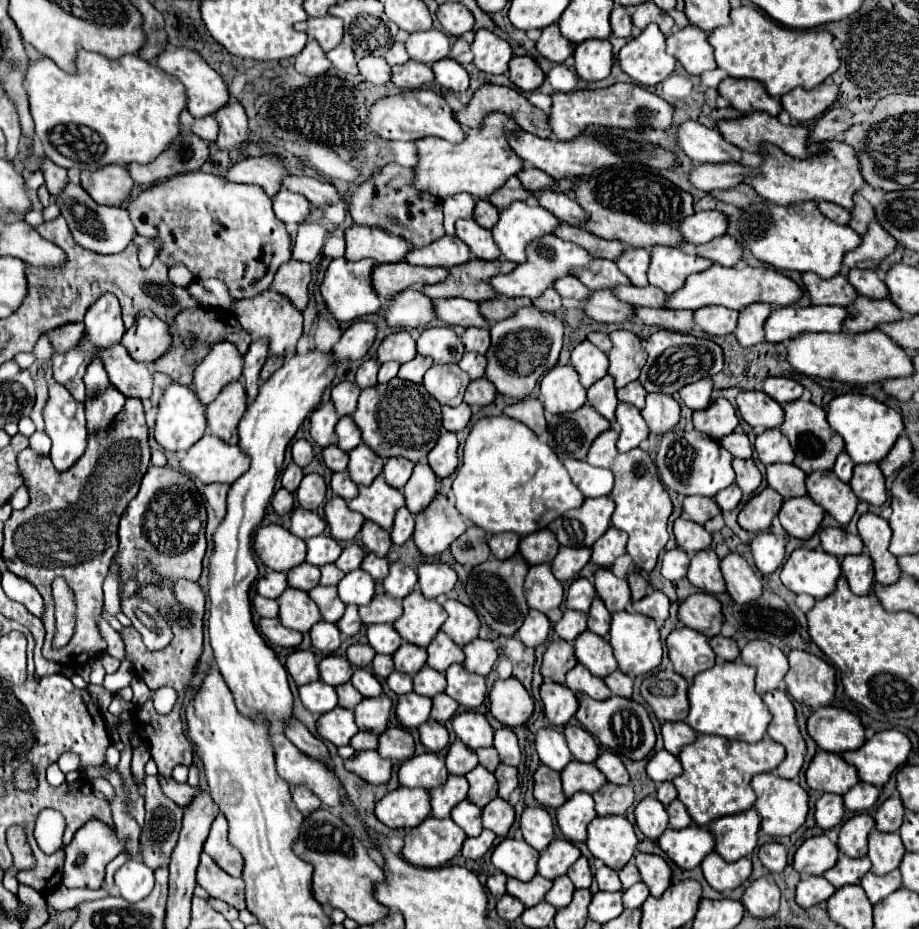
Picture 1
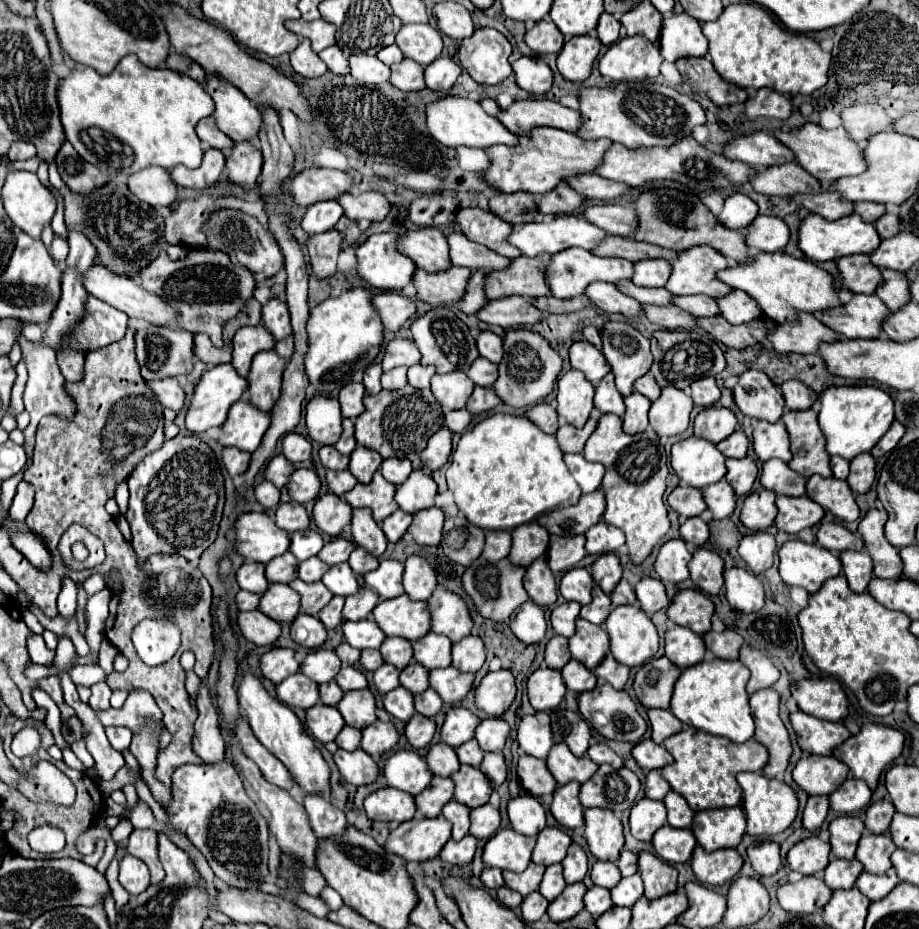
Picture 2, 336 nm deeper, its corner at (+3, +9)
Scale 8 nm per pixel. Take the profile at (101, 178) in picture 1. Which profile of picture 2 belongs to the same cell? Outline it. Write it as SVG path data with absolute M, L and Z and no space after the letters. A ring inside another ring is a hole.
M150 167L132 173L128 177L128 189L134 193L134 197L152 207L170 205L176 201L176 185L162 167Z

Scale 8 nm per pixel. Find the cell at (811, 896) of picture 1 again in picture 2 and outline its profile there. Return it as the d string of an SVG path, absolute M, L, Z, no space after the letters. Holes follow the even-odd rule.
M808 875L798 883L786 883L778 889L778 901L782 909L790 913L814 913L820 911L832 897L832 891L824 879Z

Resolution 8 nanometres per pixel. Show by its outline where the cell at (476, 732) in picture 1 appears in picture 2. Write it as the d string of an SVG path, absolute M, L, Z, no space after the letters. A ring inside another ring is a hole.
M450 707L442 725L442 741L452 749L458 749L462 743L474 739L478 723L480 719L466 707Z

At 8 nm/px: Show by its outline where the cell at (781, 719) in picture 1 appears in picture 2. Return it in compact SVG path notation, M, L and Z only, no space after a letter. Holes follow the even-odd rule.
M766 687L750 695L750 707L756 721L754 739L766 745L766 749L770 751L764 775L770 779L778 779L784 775L792 755L790 735L784 721L780 719L780 695L774 689Z

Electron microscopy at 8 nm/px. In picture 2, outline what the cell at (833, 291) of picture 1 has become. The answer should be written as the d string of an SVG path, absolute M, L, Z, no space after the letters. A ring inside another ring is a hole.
M848 255L836 261L838 273L842 277L842 285L852 293L874 293L878 283L882 281L880 269L870 263L868 255Z

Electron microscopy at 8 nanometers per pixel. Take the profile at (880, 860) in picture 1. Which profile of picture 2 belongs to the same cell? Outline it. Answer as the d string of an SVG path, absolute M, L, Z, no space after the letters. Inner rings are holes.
M864 833L858 841L858 849L856 849L856 859L864 865L866 873L886 873L892 867L890 855L896 849L890 833L882 833L882 835L874 835L874 833Z

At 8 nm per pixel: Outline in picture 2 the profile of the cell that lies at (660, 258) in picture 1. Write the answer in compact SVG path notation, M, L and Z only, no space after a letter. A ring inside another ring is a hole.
M692 247L672 261L672 275L666 289L674 295L708 295L724 297L730 287L716 279L716 271L726 269L728 261L712 247Z

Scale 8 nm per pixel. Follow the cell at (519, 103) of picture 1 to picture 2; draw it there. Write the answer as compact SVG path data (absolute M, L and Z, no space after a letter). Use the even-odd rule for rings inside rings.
M524 99L502 109L498 113L498 121L516 135L526 135L536 125L576 133L580 127L580 113L550 99Z

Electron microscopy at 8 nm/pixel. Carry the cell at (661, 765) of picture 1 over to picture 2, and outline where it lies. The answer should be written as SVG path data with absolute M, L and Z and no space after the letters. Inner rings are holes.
M652 739L636 743L636 747L632 749L632 755L644 773L648 773L652 769L662 769L674 761L673 757L670 757L670 753L666 751L666 747L654 743Z

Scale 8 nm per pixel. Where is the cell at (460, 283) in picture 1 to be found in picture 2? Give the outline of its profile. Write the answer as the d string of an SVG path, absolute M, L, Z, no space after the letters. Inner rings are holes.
M542 253L538 257L520 255L512 259L506 269L486 273L486 281L484 281L486 297L502 299L510 295L522 295L522 297L548 295L550 291L544 279L548 261L550 255L542 255Z

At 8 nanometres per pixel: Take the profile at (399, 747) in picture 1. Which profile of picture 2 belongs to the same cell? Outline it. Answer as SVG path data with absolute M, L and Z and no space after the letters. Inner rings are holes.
M376 721L362 729L362 749L370 755L384 755L392 751L398 743L398 731L392 721Z

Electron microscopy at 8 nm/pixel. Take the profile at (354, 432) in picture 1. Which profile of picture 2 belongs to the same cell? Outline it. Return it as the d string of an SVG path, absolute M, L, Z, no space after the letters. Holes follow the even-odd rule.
M344 419L344 421L342 421L342 437L340 437L340 441L336 443L336 449L338 449L342 455L350 455L354 447L356 447L354 423L352 423L350 419Z

